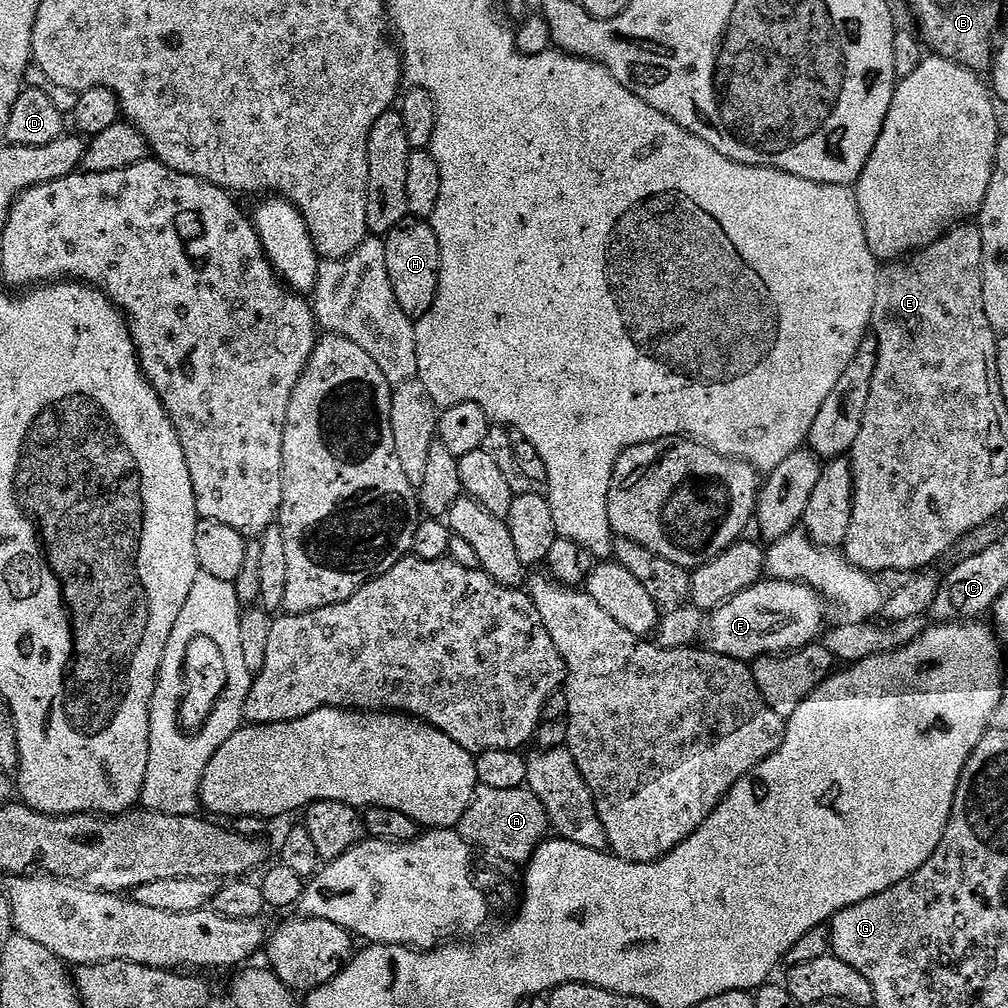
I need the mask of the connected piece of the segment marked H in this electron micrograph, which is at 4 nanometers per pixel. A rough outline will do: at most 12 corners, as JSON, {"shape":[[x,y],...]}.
{"shape":[[409,218],[384,240],[398,305],[415,322],[440,277],[431,223]]}

